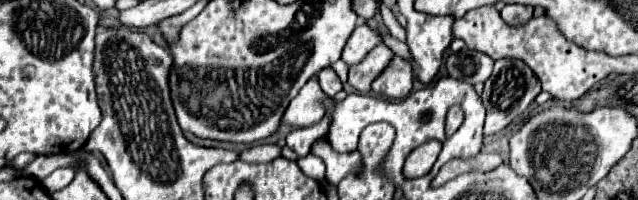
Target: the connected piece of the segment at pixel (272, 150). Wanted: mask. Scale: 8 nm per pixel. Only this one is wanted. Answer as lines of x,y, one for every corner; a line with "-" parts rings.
258,144
258,146
242,150
238,160
248,162
248,164
266,164
266,162
274,160
276,156
280,156
280,146
276,146
276,144

